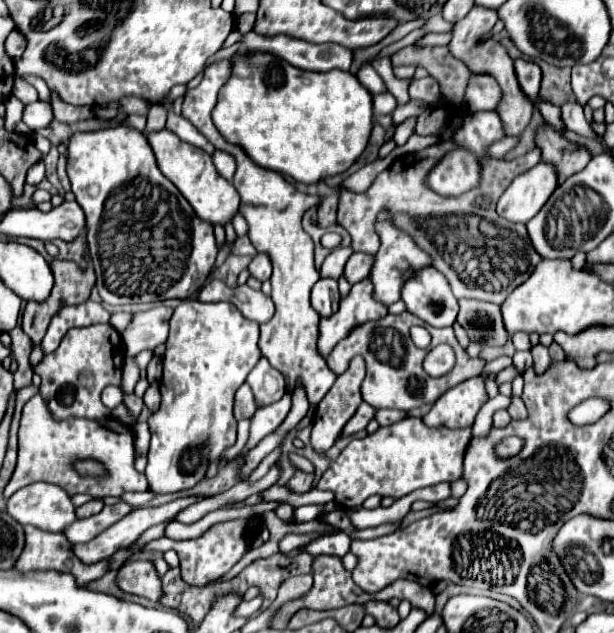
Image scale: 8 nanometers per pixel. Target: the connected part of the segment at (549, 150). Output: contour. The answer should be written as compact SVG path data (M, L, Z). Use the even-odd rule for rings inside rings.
M546 125L536 135L536 143L542 149L542 161L552 163L558 171L558 185L564 183L570 175L582 171L588 161L590 153L584 147L578 147L564 139L562 133L556 133L550 125Z

